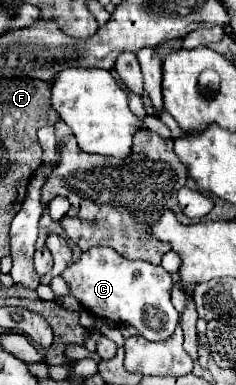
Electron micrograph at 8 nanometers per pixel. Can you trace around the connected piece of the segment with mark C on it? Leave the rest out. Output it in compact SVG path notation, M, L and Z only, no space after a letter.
M96 246L82 252L80 260L64 270L62 278L90 314L106 318L114 324L130 324L138 328L146 340L164 340L172 336L178 326L180 314L170 302L170 288L174 286L174 280L162 266L142 260L132 262L112 248Z

